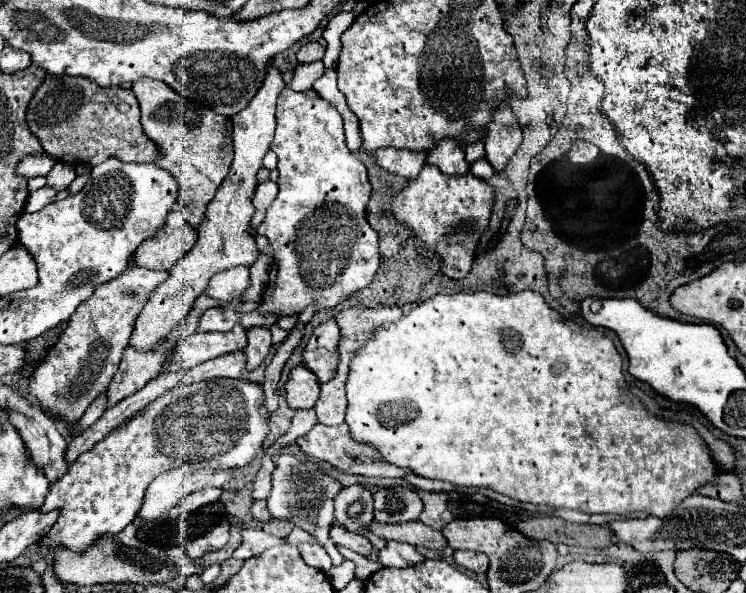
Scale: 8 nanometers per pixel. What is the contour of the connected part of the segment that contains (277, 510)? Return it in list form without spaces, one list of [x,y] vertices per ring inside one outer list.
[[[279,453],[279,457],[275,459],[275,469],[271,473],[271,493],[267,497],[267,509],[271,517],[285,519],[291,525],[299,525],[303,531],[313,535],[317,543],[321,543],[325,551],[331,555],[333,565],[343,563],[343,555],[329,539],[329,529],[335,521],[333,499],[341,491],[341,487],[343,485],[331,475],[327,475],[315,461],[301,459],[293,453]]]

